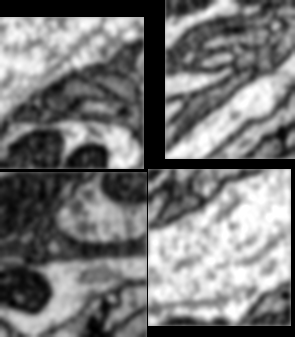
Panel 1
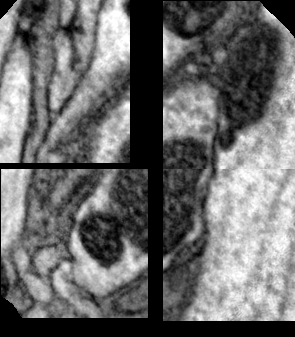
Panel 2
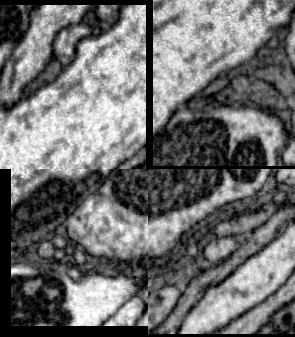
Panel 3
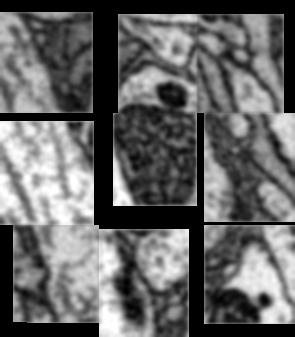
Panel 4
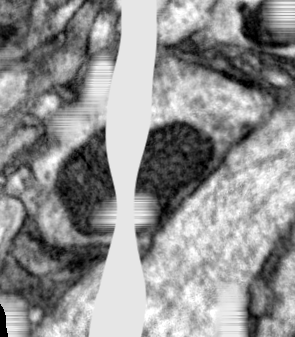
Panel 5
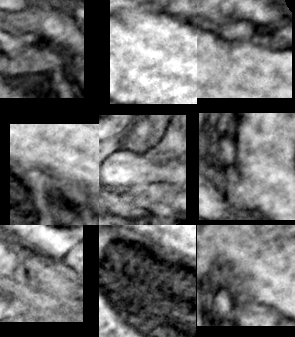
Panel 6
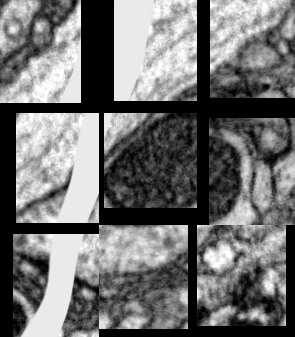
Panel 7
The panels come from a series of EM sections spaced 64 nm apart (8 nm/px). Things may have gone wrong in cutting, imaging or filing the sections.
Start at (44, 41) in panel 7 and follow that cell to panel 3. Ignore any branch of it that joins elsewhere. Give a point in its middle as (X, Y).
(65, 44)

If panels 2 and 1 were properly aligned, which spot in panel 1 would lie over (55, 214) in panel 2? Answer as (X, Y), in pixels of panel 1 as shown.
(274, 27)

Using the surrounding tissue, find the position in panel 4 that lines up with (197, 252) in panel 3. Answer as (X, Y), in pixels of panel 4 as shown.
(232, 149)

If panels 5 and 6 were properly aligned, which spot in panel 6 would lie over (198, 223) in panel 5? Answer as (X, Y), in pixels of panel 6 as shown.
(186, 230)

